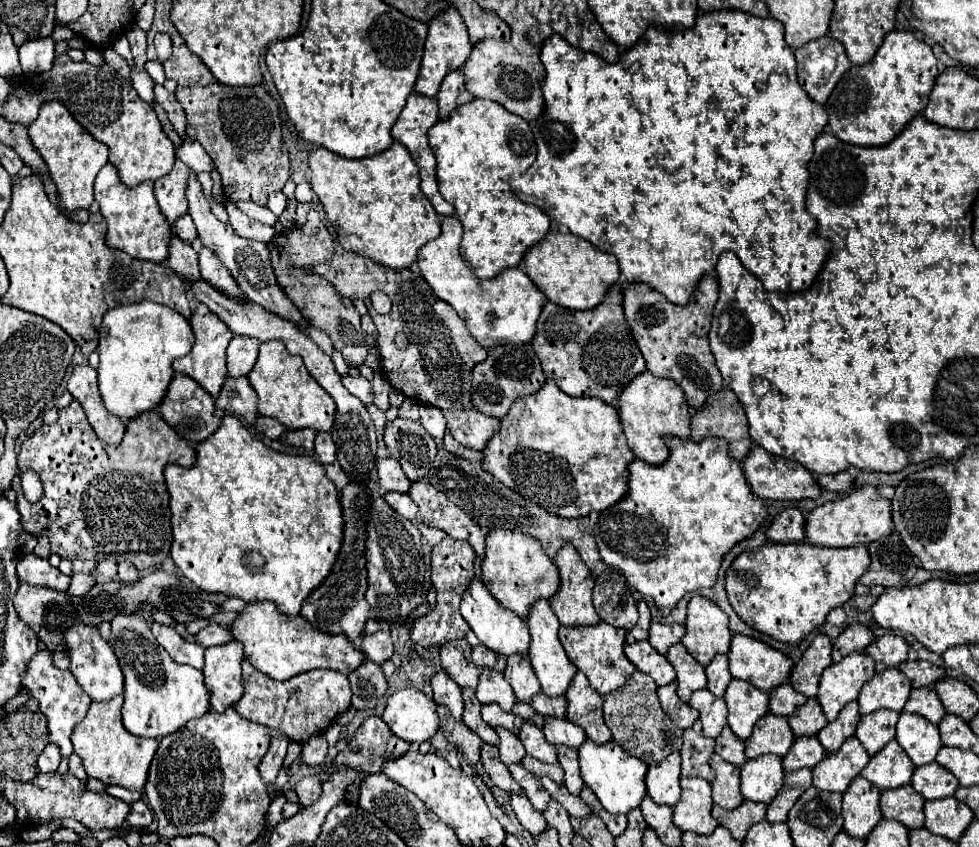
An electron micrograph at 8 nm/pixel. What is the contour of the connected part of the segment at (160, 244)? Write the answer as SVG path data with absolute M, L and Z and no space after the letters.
M107 163L95 179L95 201L101 207L101 215L107 221L107 245L141 261L163 263L169 255L171 227L167 225L159 203L153 197L153 181L145 181L137 187L125 187L117 175L117 167Z

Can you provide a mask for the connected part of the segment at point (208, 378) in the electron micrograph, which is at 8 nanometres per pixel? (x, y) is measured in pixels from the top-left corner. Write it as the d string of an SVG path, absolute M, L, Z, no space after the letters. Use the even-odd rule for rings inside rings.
M199 303L191 315L191 325L193 325L193 331L195 331L195 337L197 337L197 343L193 345L193 349L181 357L181 359L175 359L173 361L173 369L179 371L179 373L185 373L189 375L191 379L195 379L213 399L219 395L221 391L221 385L227 377L227 367L225 367L225 349L233 337L233 333L229 331L229 327L225 327L225 323L213 313L209 311L209 307L205 307L203 303Z

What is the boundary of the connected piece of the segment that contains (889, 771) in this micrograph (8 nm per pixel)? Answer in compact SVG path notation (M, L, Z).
M893 739L891 743L887 743L887 747L883 747L877 755L871 757L867 767L861 771L861 777L865 777L875 787L885 791L909 785L913 771L915 765Z

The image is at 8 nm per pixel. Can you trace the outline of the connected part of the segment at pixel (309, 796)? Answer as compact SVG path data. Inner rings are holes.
M307 775L295 785L295 791L299 795L299 803L307 807L307 805L311 805L313 801L319 799L319 795L321 795L321 781L319 781L317 775Z

